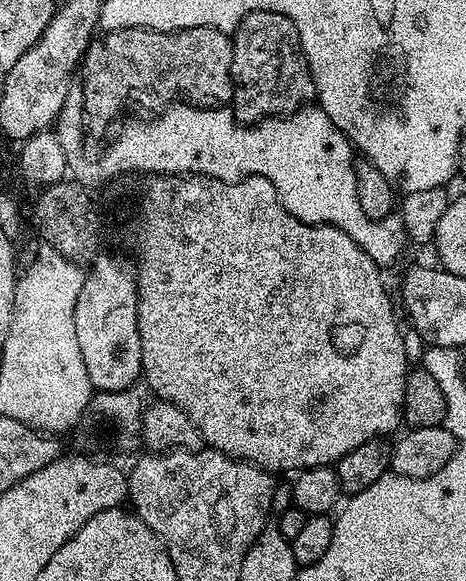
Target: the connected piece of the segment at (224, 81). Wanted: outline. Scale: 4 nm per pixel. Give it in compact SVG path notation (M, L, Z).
M121 28L92 39L80 65L80 95L85 127L94 132L108 127L129 104L154 108L150 110L162 110L175 102L199 108L225 105L232 96L230 41L231 37L227 33L215 28L181 28L175 32L161 32L151 28Z

